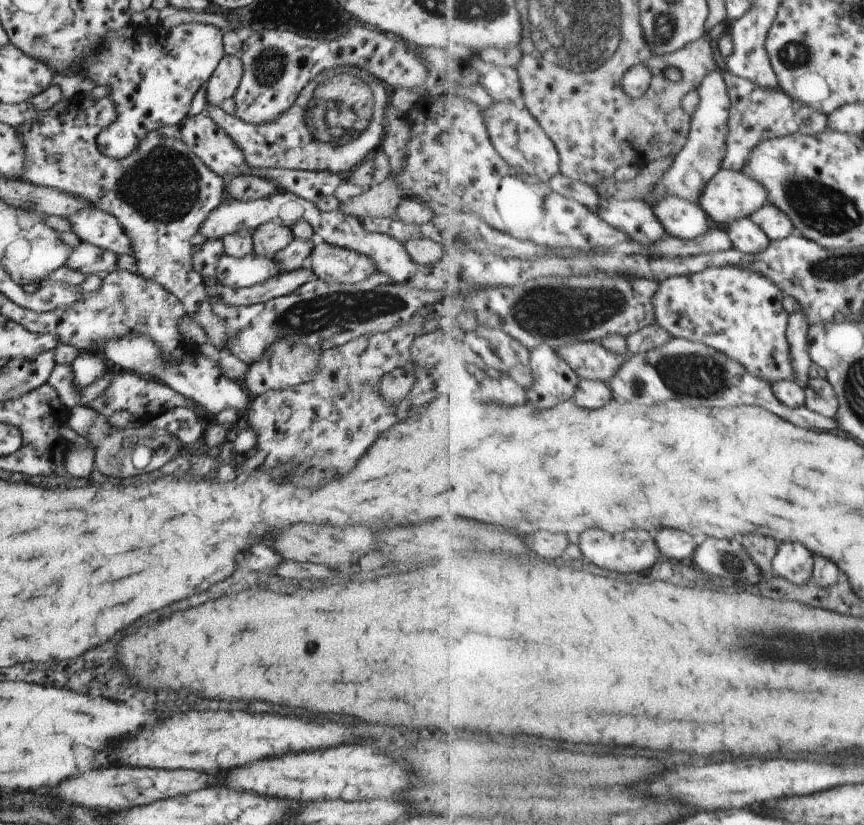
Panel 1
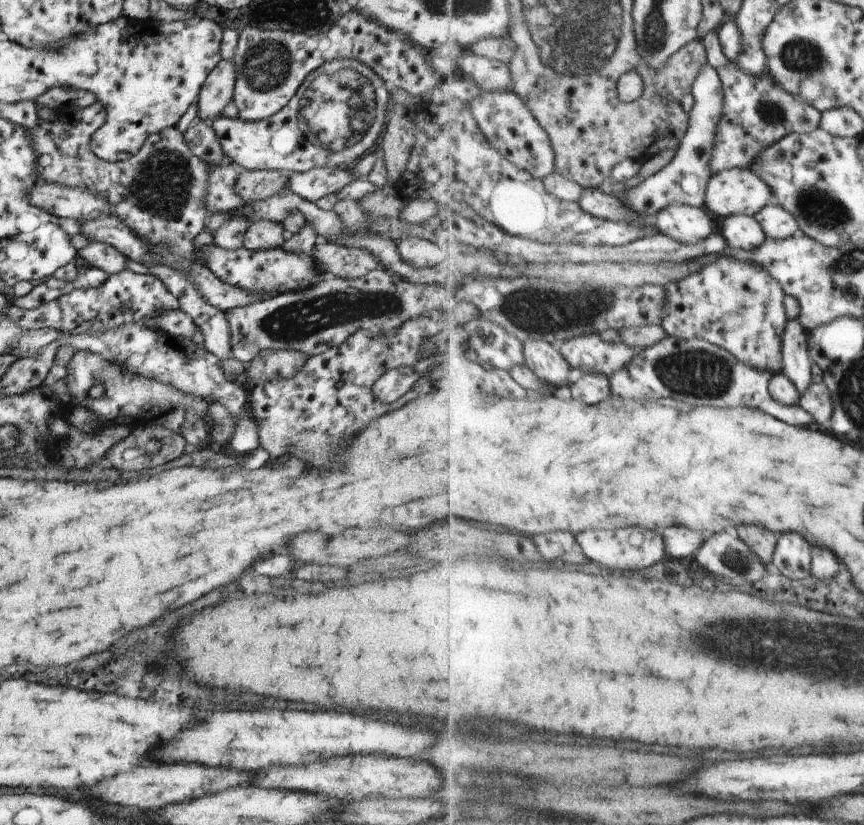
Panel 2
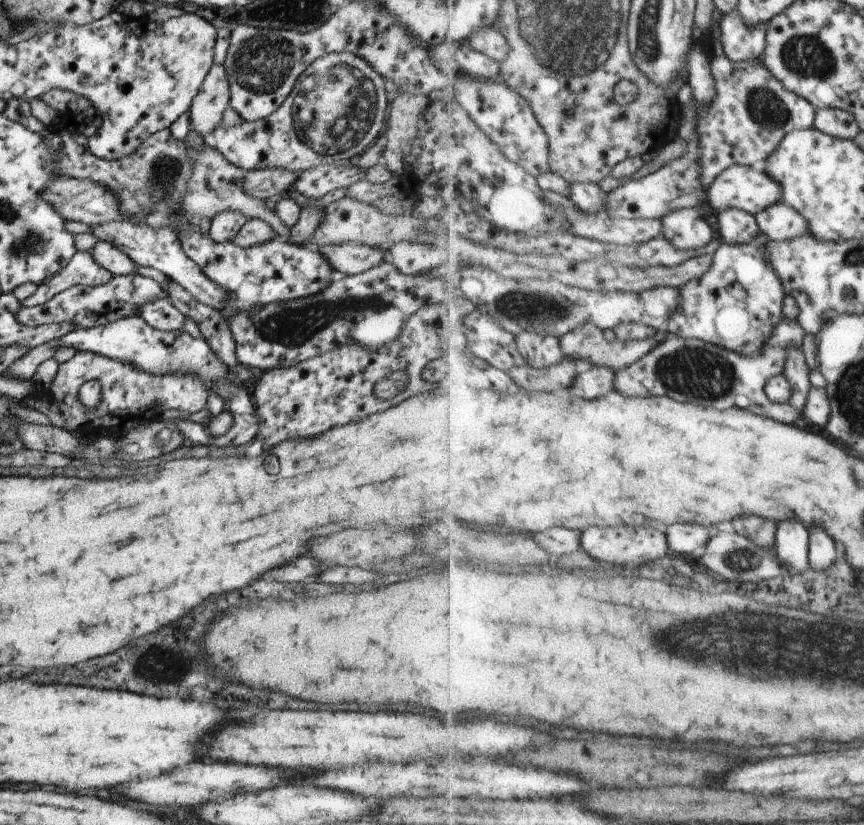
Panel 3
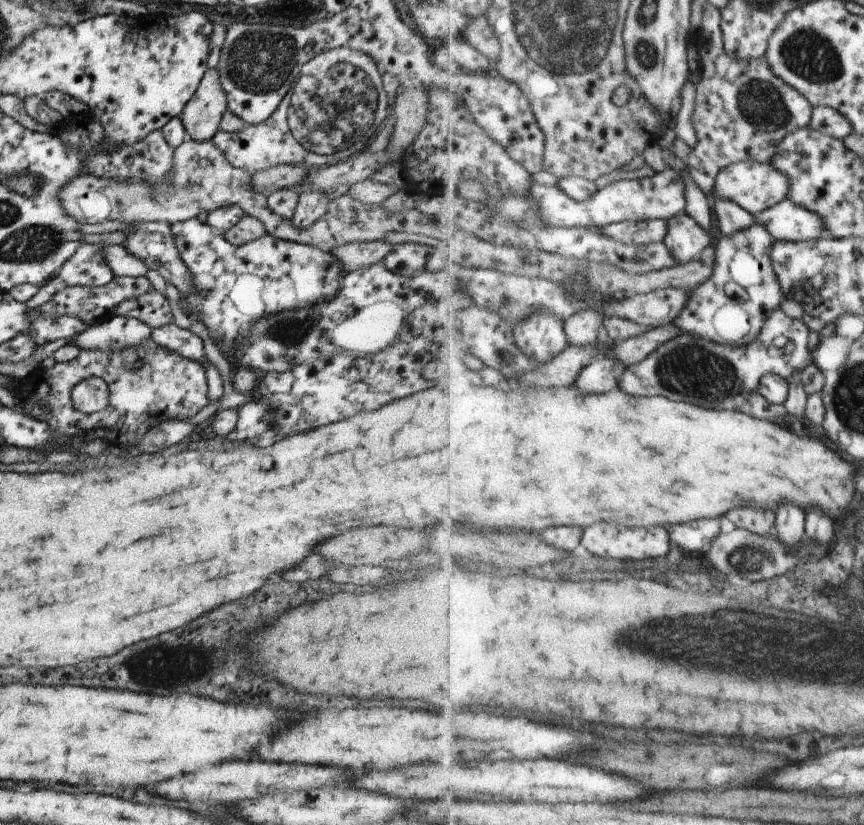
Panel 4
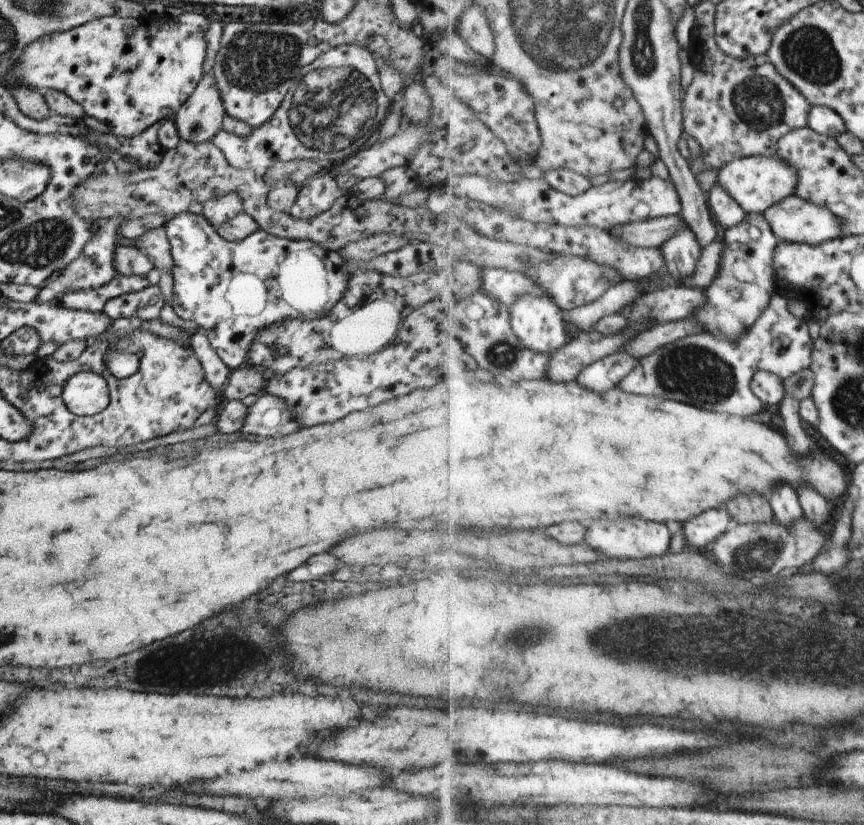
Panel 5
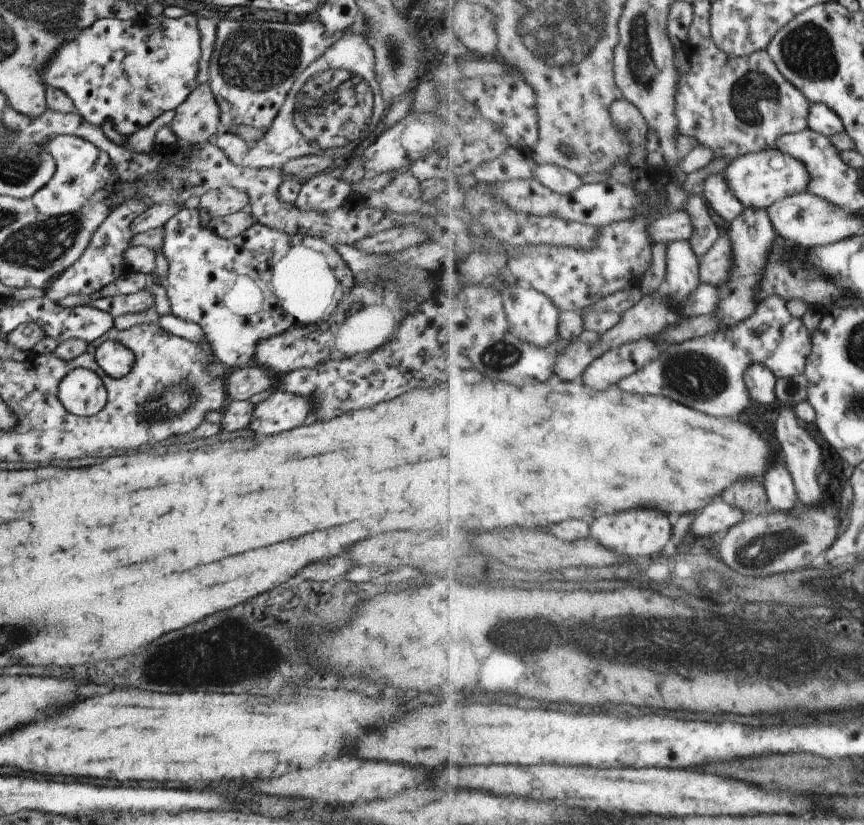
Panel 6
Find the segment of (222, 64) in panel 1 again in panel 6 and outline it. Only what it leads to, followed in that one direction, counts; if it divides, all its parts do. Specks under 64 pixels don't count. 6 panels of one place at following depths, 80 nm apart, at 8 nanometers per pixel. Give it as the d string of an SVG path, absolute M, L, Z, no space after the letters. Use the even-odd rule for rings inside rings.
M207 83L199 84L175 111L169 130L178 144L203 145L220 132L219 112Z

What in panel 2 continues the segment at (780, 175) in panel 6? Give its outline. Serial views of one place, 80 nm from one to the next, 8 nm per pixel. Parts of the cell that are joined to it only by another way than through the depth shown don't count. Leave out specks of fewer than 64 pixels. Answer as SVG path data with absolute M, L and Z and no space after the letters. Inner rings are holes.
M735 167L718 172L711 177L703 207L714 217L719 216L723 220L731 215L749 215L753 217L760 210L763 210L769 202L774 201L773 194L771 186L751 168Z

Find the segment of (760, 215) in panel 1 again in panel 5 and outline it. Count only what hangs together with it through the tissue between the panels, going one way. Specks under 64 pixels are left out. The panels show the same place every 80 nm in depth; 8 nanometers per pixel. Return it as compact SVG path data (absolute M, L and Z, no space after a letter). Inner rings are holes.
M796 195L785 198L782 202L769 208L769 211L764 214L771 224L771 229L776 233L777 239L781 242L817 245L844 236L843 220L839 216L835 216L833 212L829 211L829 208L817 206L817 204L807 202L807 200L803 200Z

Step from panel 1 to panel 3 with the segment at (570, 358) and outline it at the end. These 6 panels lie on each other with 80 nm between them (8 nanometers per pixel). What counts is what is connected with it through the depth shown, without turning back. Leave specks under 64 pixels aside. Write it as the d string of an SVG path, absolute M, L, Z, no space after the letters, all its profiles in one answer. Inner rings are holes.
M587 323L581 328L576 328L569 334L561 337L560 343L565 356L570 357L571 359L586 360L598 367L610 368L616 373L617 371L631 366L631 364L637 362L637 360L641 360L644 356L647 356L647 354L649 354L661 340L665 340L667 336L667 332L658 332L655 337L645 340L627 342L615 340L614 342L607 342L605 336L603 336L603 329L600 329L598 326L594 326L591 323Z

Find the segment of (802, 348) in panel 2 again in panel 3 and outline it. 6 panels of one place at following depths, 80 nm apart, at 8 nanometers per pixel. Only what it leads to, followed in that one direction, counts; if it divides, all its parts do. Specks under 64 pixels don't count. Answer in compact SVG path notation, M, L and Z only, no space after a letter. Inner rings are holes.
M789 347L786 354L784 375L791 383L793 396L789 404L803 412L812 382L810 379L812 370L805 362L805 352L801 347Z

